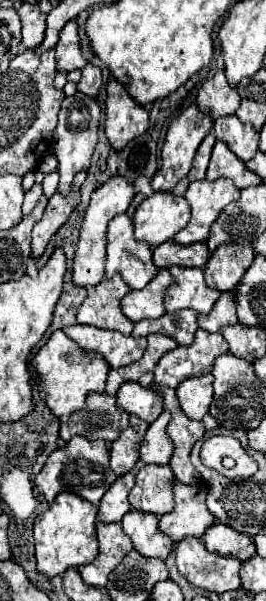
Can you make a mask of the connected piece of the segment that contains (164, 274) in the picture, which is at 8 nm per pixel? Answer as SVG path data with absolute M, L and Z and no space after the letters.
M166 268L158 270L158 274L140 290L130 290L122 300L122 312L132 320L148 320L160 318L164 314L164 292L172 284L172 276Z

